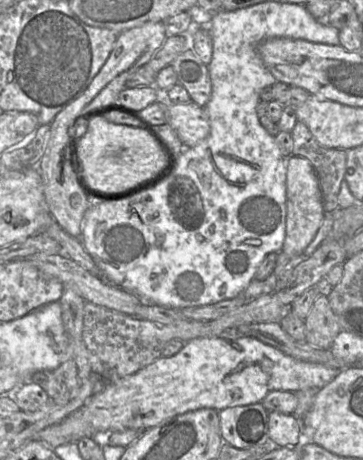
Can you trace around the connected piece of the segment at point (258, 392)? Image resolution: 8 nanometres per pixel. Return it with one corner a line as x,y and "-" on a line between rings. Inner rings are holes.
247,336
247,337
240,337
237,339
222,339
214,337
196,338
184,342
182,349
177,354
171,357
160,357
159,359
155,360
153,363
149,364
148,366
142,368
141,370
132,375
114,381
107,381
106,387
102,392
98,394
93,394
81,408
74,411
66,418
76,413
77,416
80,416
85,422
87,422
91,426
92,435
82,436
81,439
85,437
94,437
94,435
96,434
107,435
108,433
111,432
126,430
126,429
147,430
149,428
152,428
154,426
163,423
164,421
174,416
202,408
210,408
220,411
227,407
260,403
269,392
275,390
277,391
285,390
294,393
304,389
320,390
329,382
331,382
342,370
343,369
336,369
320,363
313,363
296,359
292,356
283,353
282,351
273,346
265,344
264,342
260,341
255,337

